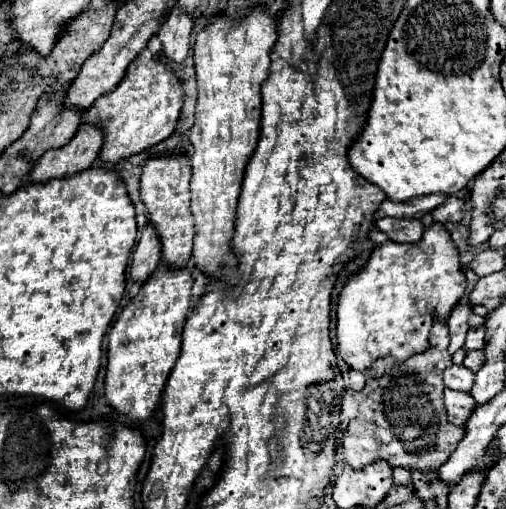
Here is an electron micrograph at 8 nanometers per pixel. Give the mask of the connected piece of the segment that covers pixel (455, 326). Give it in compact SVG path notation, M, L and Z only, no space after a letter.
M457 304L447 320L447 326L449 326L449 338L451 338L451 344L449 344L449 354L457 352L459 348L463 348L465 344L465 334L469 330L467 326L467 318L473 310L469 306L463 306L463 304Z

